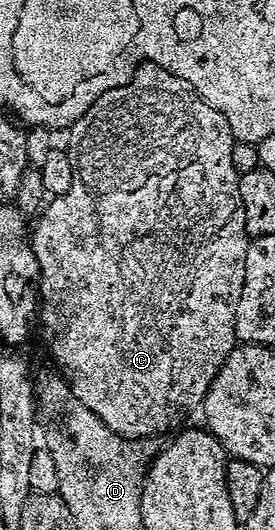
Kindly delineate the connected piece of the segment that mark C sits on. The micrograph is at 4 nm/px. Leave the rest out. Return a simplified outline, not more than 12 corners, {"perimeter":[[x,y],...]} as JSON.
{"perimeter":[[141,63],[30,231],[74,397],[163,436],[237,346],[232,130]]}

